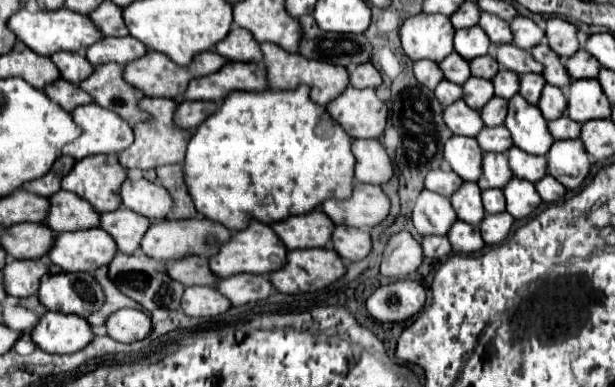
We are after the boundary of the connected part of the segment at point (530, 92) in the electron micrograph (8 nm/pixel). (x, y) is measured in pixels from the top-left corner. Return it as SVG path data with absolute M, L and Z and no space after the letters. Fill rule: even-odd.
M529 72L529 74L521 74L519 76L519 94L531 104L537 104L543 86L545 86L545 82L543 82L541 74Z

